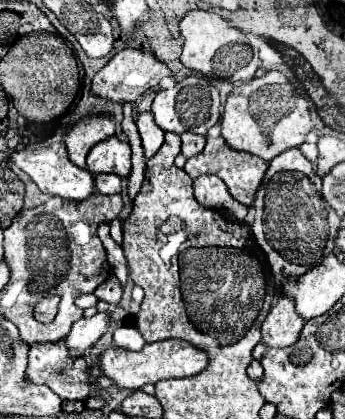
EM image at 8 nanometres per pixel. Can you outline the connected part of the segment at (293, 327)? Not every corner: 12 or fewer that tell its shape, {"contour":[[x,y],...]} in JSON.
{"contour":[[280,297],[262,323],[262,343],[290,347],[304,319]]}

